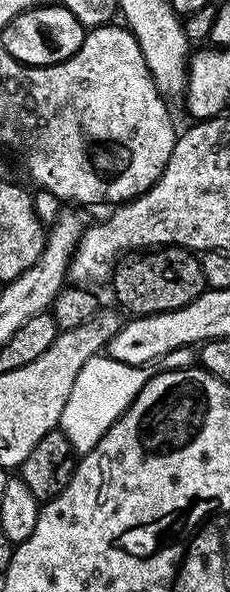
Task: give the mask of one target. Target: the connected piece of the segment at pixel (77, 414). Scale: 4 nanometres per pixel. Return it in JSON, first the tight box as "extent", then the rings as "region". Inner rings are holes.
{"extent":[60,354,151,453],"region":[[[98,354],[92,356],[79,370],[75,382],[71,386],[71,394],[67,398],[67,406],[63,406],[60,431],[65,433],[71,442],[74,453],[90,452],[107,434],[107,430],[119,417],[127,411],[130,402],[139,394],[139,390],[149,381],[151,375],[148,367],[136,368],[123,362],[115,362],[110,356]]]}

